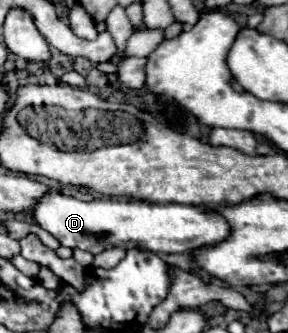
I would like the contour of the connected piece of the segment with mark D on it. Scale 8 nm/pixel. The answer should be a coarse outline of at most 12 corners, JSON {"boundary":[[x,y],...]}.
{"boundary":[[48,193],[64,247],[190,253],[222,243],[218,209]]}

